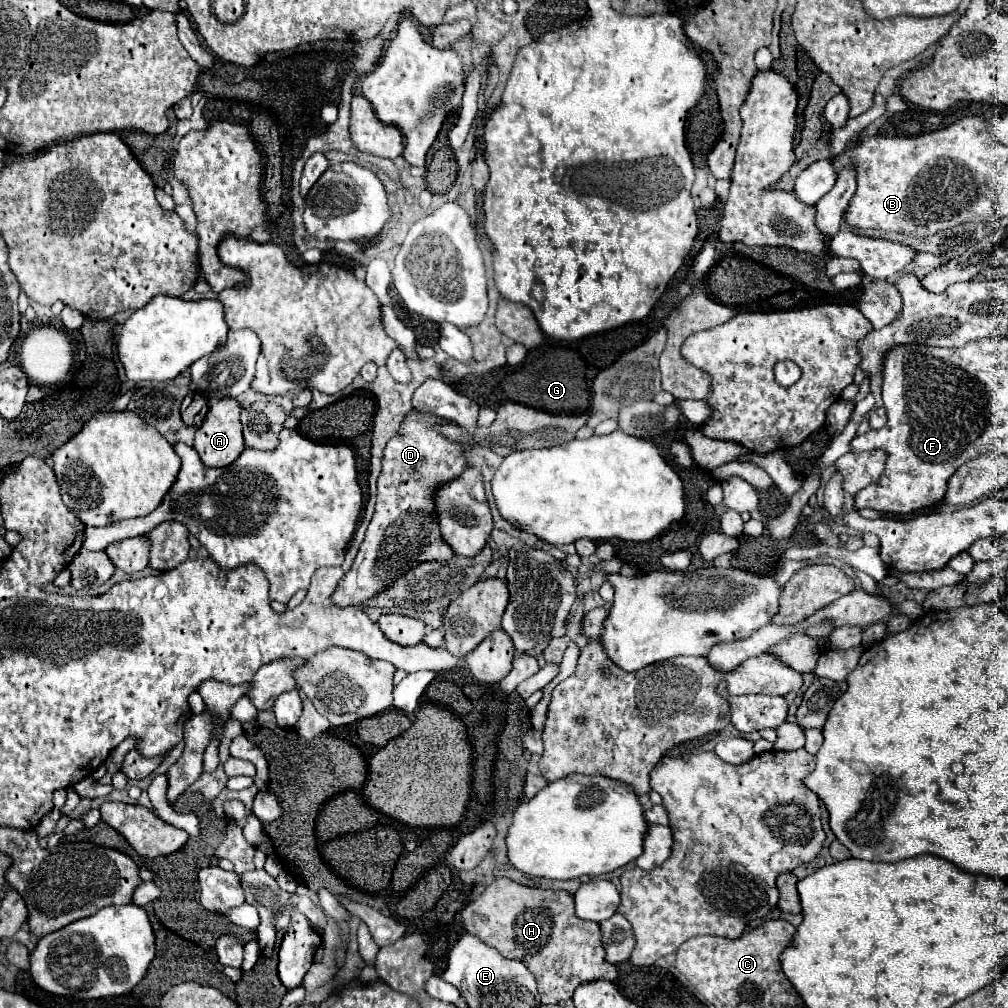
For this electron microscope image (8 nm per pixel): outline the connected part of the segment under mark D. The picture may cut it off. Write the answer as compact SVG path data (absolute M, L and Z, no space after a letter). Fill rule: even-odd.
M411 410L403 420L401 432L387 444L383 470L377 478L375 514L351 570L343 576L333 594L337 606L361 606L397 576L405 574L413 564L425 560L449 560L453 556L453 550L441 540L437 528L433 494L435 486L457 478L469 464L463 458L463 448L459 444L445 440L433 430L433 426L441 422L445 420L439 416Z

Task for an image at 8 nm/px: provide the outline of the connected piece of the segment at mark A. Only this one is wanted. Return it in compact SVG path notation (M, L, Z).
M233 398L217 400L195 434L193 448L209 468L229 466L243 452L243 432L239 422L241 406Z

